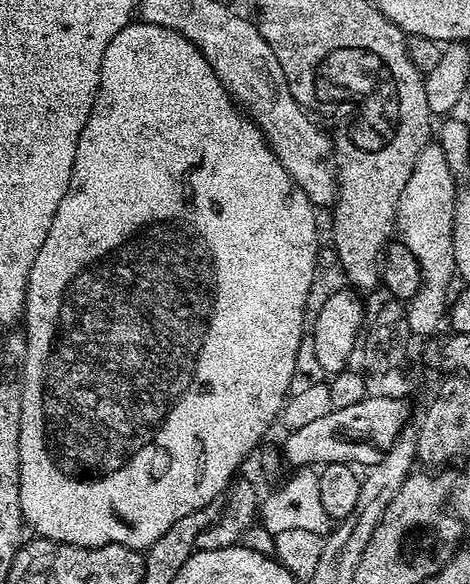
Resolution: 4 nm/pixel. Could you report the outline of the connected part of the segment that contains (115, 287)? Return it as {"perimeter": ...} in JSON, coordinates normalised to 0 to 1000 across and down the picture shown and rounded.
{"perimeter":[[[306,34],[277,38],[243,62],[236,75],[228,75],[228,89],[219,89],[211,152],[198,163],[194,199],[185,205],[160,253],[160,281],[155,283],[155,300],[147,310],[147,325],[134,336],[134,342],[109,377],[100,411],[91,411],[91,418],[66,452],[66,466],[53,488],[49,563],[57,582],[57,610],[45,642],[49,719],[40,733],[40,863],[45,865],[47,889],[57,896],[60,906],[64,901],[72,908],[68,911],[72,916],[106,921],[113,928],[140,928],[162,935],[202,937],[253,932],[270,935],[279,942],[306,943],[321,932],[330,932],[330,925],[338,925],[338,918],[347,918],[347,911],[355,911],[355,904],[364,904],[364,897],[372,897],[385,887],[396,887],[398,882],[423,870],[449,865],[481,844],[483,834],[498,824],[500,813],[506,810],[506,807],[502,808],[504,796],[553,760],[555,748],[572,736],[572,728],[581,721],[585,724],[591,721],[600,697],[617,678],[615,659],[619,658],[621,637],[628,632],[630,603],[636,601],[638,579],[653,565],[649,522],[657,517],[657,495],[666,490],[666,467],[674,462],[672,365],[677,366],[677,361],[666,348],[657,346],[649,330],[626,315],[619,301],[602,288],[602,281],[594,281],[585,260],[577,260],[570,243],[555,229],[555,221],[489,168],[485,158],[474,151],[466,130],[457,130],[449,110],[428,94],[428,86],[413,72],[398,68],[364,48],[347,48],[338,41],[321,41]]]}

